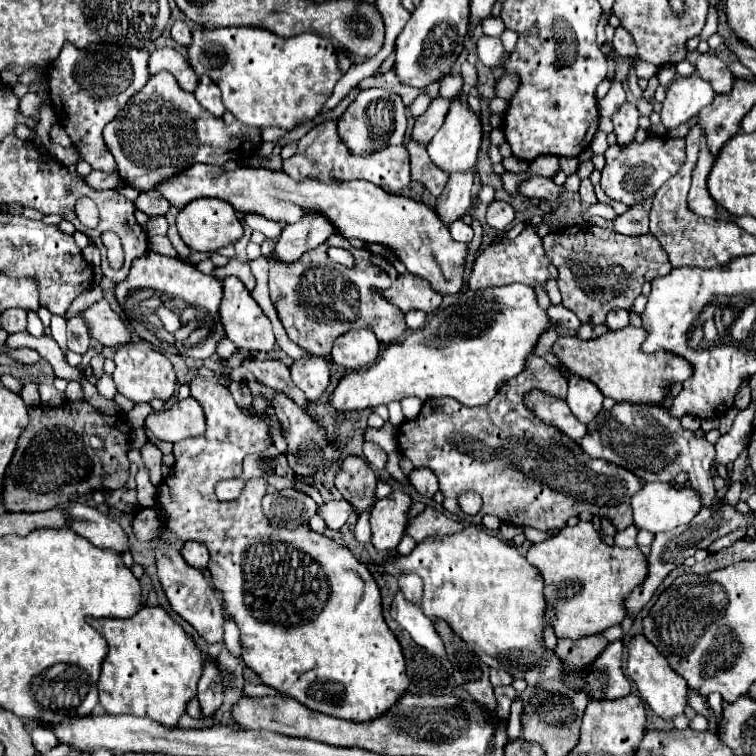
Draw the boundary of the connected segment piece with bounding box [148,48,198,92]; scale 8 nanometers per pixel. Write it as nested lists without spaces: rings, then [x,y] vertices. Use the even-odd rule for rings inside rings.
[[[172,48],[154,50],[148,60],[148,70],[150,70],[150,74],[158,74],[162,70],[170,72],[176,78],[176,82],[180,84],[180,88],[188,90],[188,92],[192,92],[198,82],[198,76],[194,76],[194,70],[190,68],[188,60]]]

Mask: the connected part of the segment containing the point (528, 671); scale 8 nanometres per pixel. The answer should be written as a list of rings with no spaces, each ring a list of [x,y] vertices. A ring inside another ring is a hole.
[[[466,526],[454,536],[426,538],[416,544],[408,556],[396,558],[390,568],[412,568],[424,580],[424,594],[420,608],[430,618],[442,618],[448,622],[452,632],[470,644],[472,652],[490,668],[500,668],[514,678],[524,678],[530,686],[538,680],[554,678],[560,680],[562,664],[556,654],[548,650],[542,642],[544,638],[544,596],[542,596],[542,576],[526,562],[526,558],[508,542],[498,540],[494,534],[484,532],[478,526]]]

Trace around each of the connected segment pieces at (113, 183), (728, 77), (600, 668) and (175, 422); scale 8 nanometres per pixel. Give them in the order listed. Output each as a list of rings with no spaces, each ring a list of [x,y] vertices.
[[[92,170],[90,176],[84,178],[94,190],[114,190],[122,184],[118,172],[114,172],[114,176],[106,176],[106,172],[98,172],[98,170]]]
[[[700,54],[696,62],[698,74],[708,80],[714,88],[714,92],[730,92],[734,84],[734,76],[728,72],[724,60],[720,60],[716,54]]]
[[[620,640],[608,644],[608,648],[590,668],[588,682],[592,692],[602,692],[602,696],[608,700],[618,700],[630,694],[630,682],[622,672],[622,650],[624,644]]]
[[[192,396],[178,400],[170,410],[154,412],[146,418],[146,428],[166,442],[180,442],[186,438],[202,436],[206,430],[206,416],[202,406]]]

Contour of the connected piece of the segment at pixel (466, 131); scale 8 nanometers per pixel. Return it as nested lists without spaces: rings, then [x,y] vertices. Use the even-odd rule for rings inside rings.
[[[456,98],[452,102],[448,114],[446,114],[446,120],[444,120],[442,128],[434,134],[434,138],[430,140],[426,150],[428,150],[430,160],[438,168],[442,168],[442,172],[454,174],[454,172],[466,172],[474,166],[476,154],[480,150],[480,142],[482,142],[482,126],[480,126],[478,116],[472,112],[472,108],[466,102]]]

